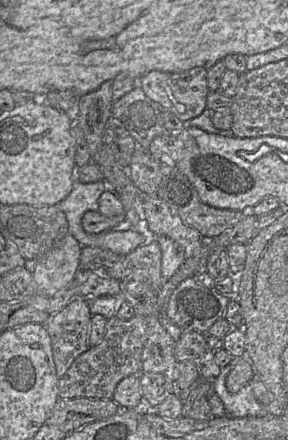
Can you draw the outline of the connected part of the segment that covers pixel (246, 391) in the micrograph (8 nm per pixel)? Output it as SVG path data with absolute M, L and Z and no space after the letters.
M245 353L243 356L233 357L228 365L221 368L220 374L212 383L213 391L222 401L227 416L231 418L267 415L269 414L268 411L256 400L251 383L247 383L237 393L229 392L226 387L226 380L229 373L237 366L242 358L250 363L250 359Z

